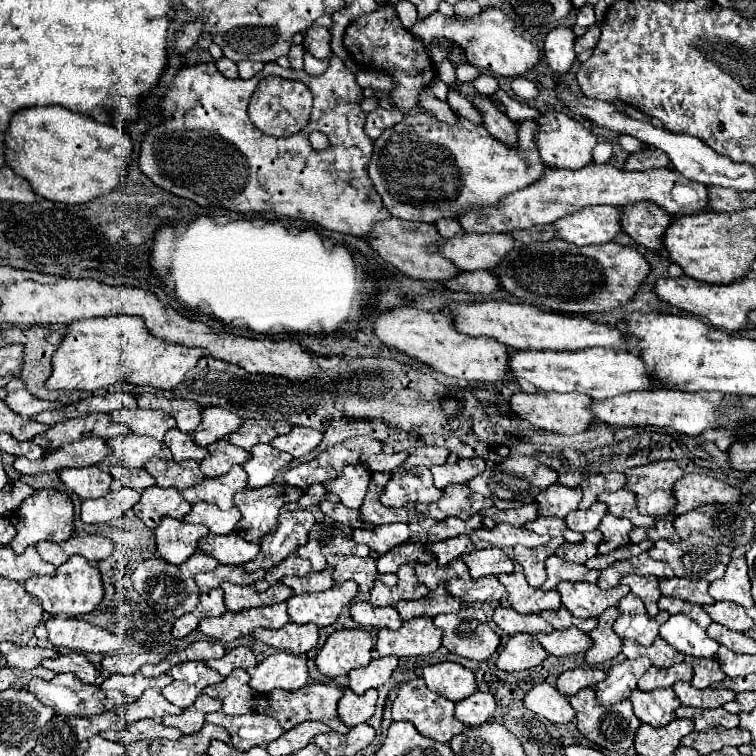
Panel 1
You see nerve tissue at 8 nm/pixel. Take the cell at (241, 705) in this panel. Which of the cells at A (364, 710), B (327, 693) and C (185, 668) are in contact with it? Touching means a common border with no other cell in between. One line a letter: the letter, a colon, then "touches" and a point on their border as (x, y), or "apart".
A: apart
B: touches (257, 702)
C: touches (212, 685)

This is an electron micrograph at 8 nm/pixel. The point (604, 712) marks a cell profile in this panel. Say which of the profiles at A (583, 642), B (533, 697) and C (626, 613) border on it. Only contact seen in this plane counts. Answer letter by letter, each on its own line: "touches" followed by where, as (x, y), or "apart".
A: apart
B: touches (572, 708)
C: apart

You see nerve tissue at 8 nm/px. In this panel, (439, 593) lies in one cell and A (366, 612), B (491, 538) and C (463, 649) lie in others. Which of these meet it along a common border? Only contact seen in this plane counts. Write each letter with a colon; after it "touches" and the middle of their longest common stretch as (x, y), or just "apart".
A: touches (398, 613)
B: apart
C: touches (442, 613)

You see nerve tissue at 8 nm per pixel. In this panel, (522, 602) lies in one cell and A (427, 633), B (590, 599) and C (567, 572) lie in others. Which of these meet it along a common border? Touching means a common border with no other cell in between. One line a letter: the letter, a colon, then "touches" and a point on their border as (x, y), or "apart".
A: apart
B: touches (559, 595)
C: touches (547, 590)

